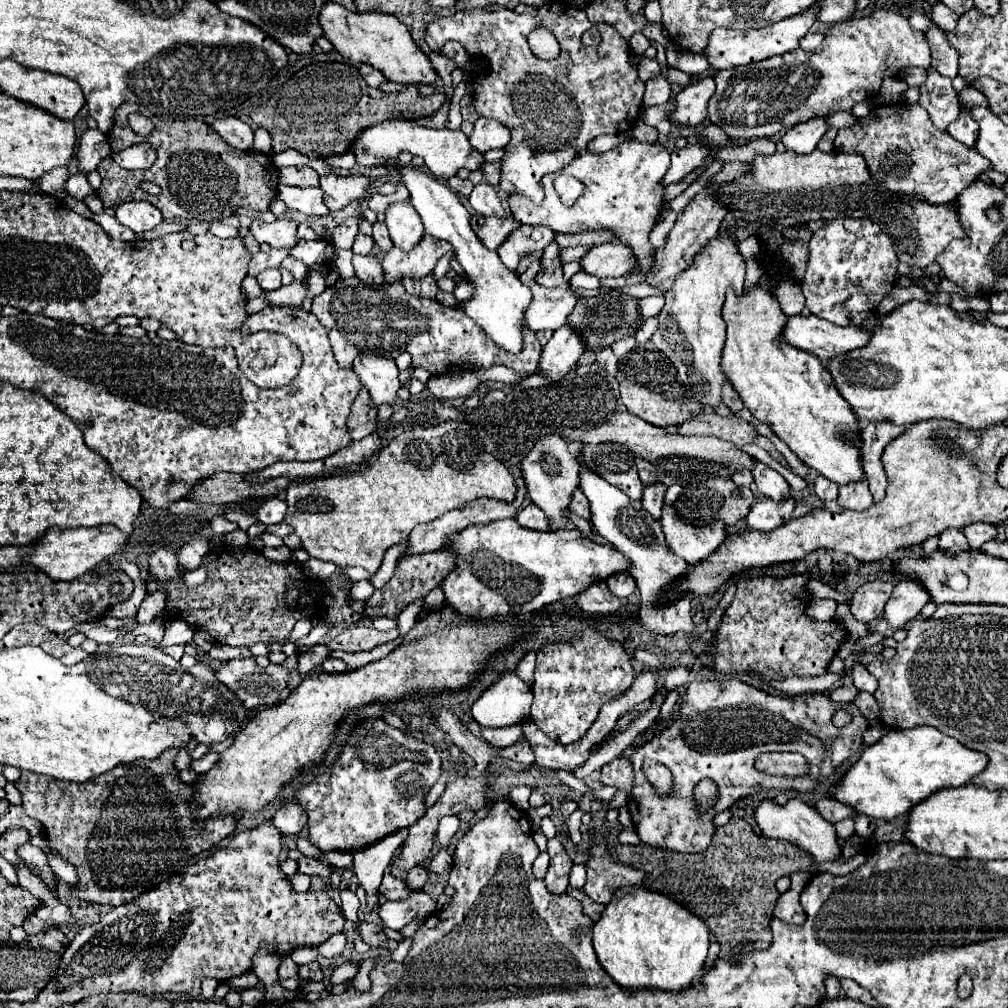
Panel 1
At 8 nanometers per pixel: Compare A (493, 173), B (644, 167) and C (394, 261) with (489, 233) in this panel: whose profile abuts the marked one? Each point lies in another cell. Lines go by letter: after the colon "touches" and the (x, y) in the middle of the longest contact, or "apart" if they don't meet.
A: apart
B: touches (516, 219)
C: apart

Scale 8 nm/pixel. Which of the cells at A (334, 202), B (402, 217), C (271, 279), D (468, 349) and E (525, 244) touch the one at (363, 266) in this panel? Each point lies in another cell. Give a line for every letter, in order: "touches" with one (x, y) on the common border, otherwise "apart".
A: apart
B: apart
C: apart
D: touches (368, 283)
E: apart

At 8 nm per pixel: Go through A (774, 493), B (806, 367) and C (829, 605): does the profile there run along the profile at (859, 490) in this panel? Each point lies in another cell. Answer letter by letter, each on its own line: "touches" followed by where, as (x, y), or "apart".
A: apart
B: touches (852, 483)
C: apart

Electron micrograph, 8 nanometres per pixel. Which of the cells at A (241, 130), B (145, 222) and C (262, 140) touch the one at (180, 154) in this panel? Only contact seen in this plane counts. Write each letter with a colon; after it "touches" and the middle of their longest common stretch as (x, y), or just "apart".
A: touches (227, 142)
B: touches (158, 208)
C: touches (261, 152)

